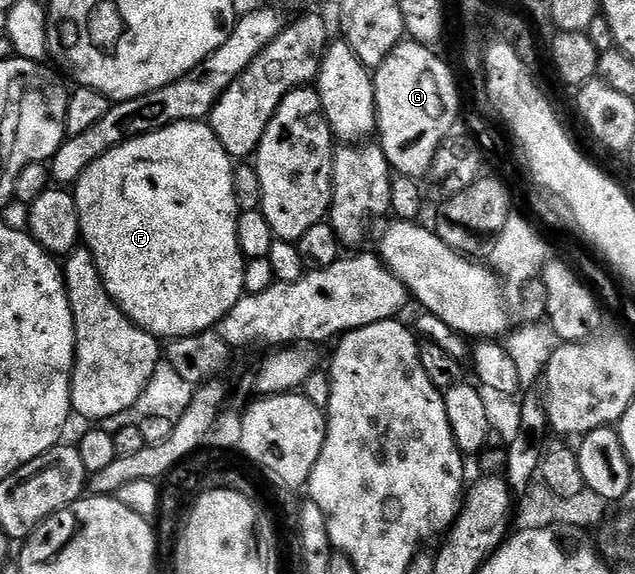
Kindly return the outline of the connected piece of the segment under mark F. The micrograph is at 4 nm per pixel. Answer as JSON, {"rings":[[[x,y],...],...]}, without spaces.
{"rings":[[[183,121],[168,125],[165,129],[154,131],[145,137],[136,137],[133,141],[123,141],[106,155],[102,155],[76,180],[74,186],[76,210],[80,216],[80,235],[83,244],[92,252],[98,275],[110,295],[110,299],[127,315],[129,321],[151,337],[157,339],[177,339],[193,337],[218,326],[244,292],[244,270],[246,258],[238,247],[238,227],[236,218],[236,196],[234,195],[234,161],[214,135],[211,124],[204,121]]]}

